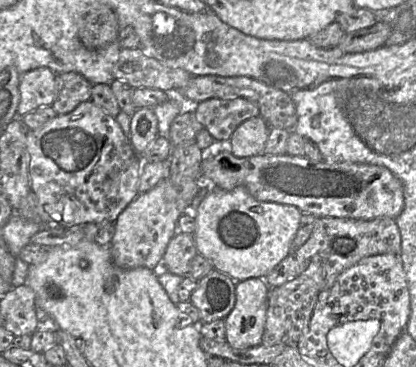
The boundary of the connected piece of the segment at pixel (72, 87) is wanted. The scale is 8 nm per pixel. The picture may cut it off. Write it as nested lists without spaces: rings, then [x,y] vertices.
[[[68,72],[56,75],[56,96],[51,105],[57,115],[72,112],[80,103],[91,99],[91,84],[82,75]]]

